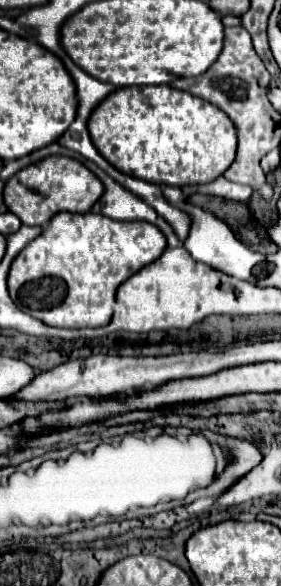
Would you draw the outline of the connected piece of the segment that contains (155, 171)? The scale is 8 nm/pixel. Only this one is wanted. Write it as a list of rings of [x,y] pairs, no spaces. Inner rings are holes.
[[[168,85],[117,88],[94,107],[86,127],[94,147],[112,167],[156,185],[210,183],[232,165],[236,155],[236,131],[228,115]]]

